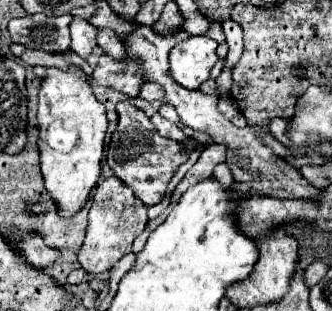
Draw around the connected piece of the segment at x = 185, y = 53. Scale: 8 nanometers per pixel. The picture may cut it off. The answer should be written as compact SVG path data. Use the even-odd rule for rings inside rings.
M192 36L178 42L170 52L170 72L174 80L188 90L198 90L200 84L210 78L210 70L218 60L216 46L208 36Z

